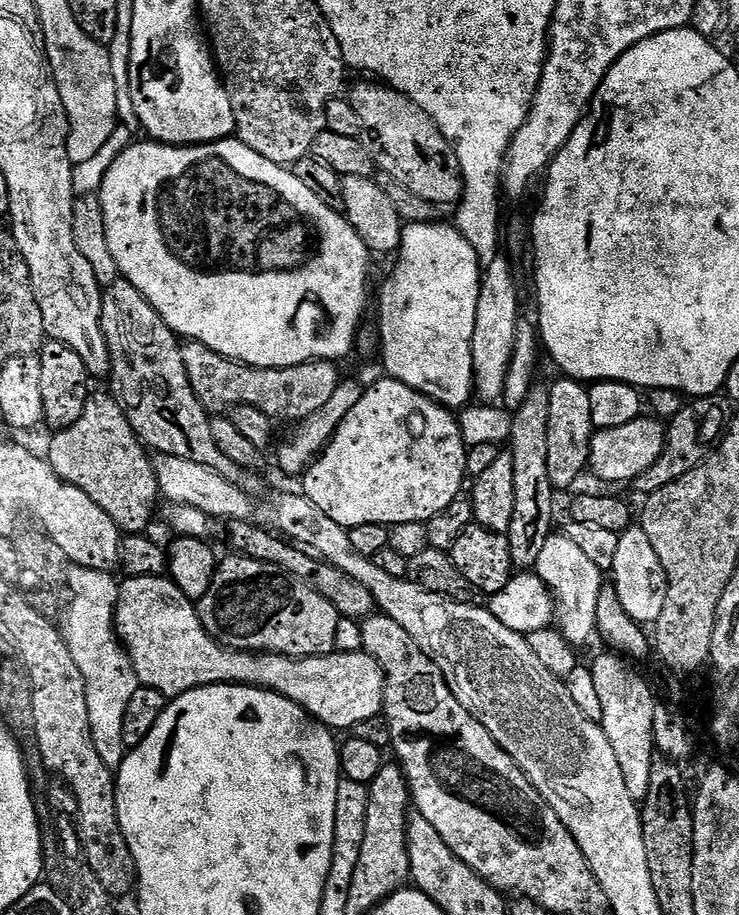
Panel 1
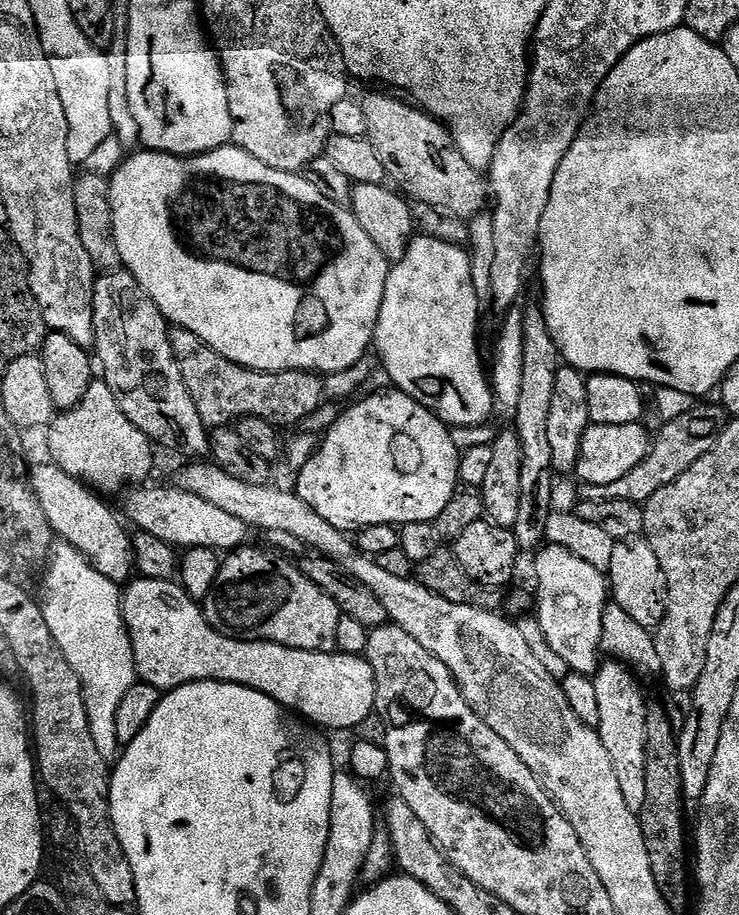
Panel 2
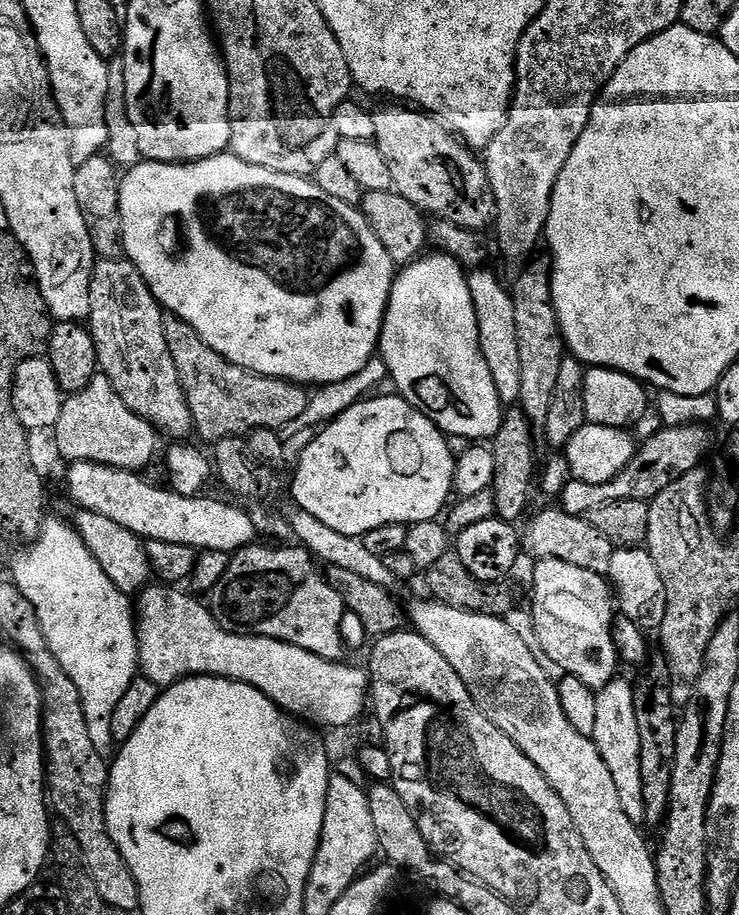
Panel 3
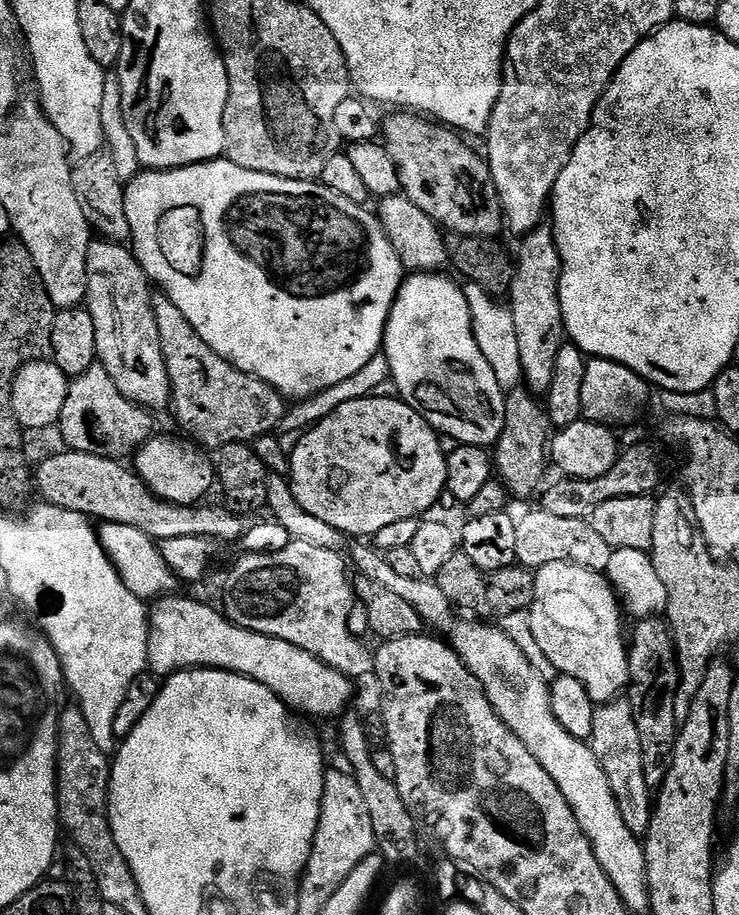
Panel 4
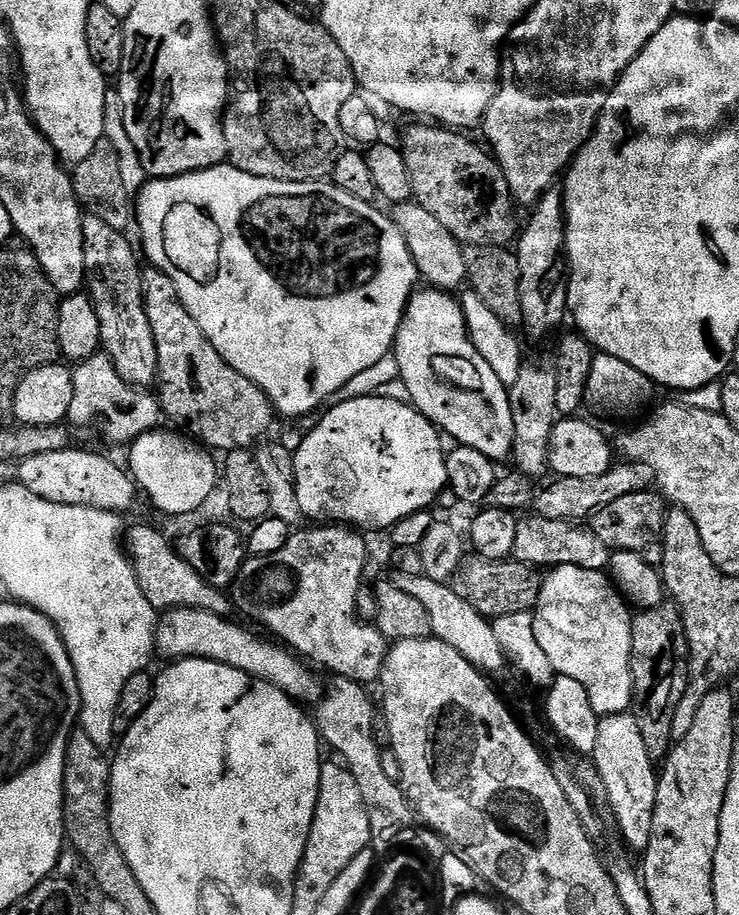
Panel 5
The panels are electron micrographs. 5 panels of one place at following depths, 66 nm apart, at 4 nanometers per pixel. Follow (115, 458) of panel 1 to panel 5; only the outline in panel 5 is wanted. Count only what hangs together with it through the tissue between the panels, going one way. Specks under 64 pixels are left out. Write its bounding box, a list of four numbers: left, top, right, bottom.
[67,354,162,446]

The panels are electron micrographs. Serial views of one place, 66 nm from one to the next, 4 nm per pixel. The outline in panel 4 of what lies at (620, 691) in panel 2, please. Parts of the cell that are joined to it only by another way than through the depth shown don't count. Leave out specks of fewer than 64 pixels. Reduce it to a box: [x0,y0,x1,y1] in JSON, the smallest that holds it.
[590,698,654,838]

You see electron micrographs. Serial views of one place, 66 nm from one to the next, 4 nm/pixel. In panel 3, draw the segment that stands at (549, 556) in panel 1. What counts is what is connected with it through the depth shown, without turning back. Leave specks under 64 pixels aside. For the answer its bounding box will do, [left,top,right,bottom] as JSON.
[530,560,618,690]

